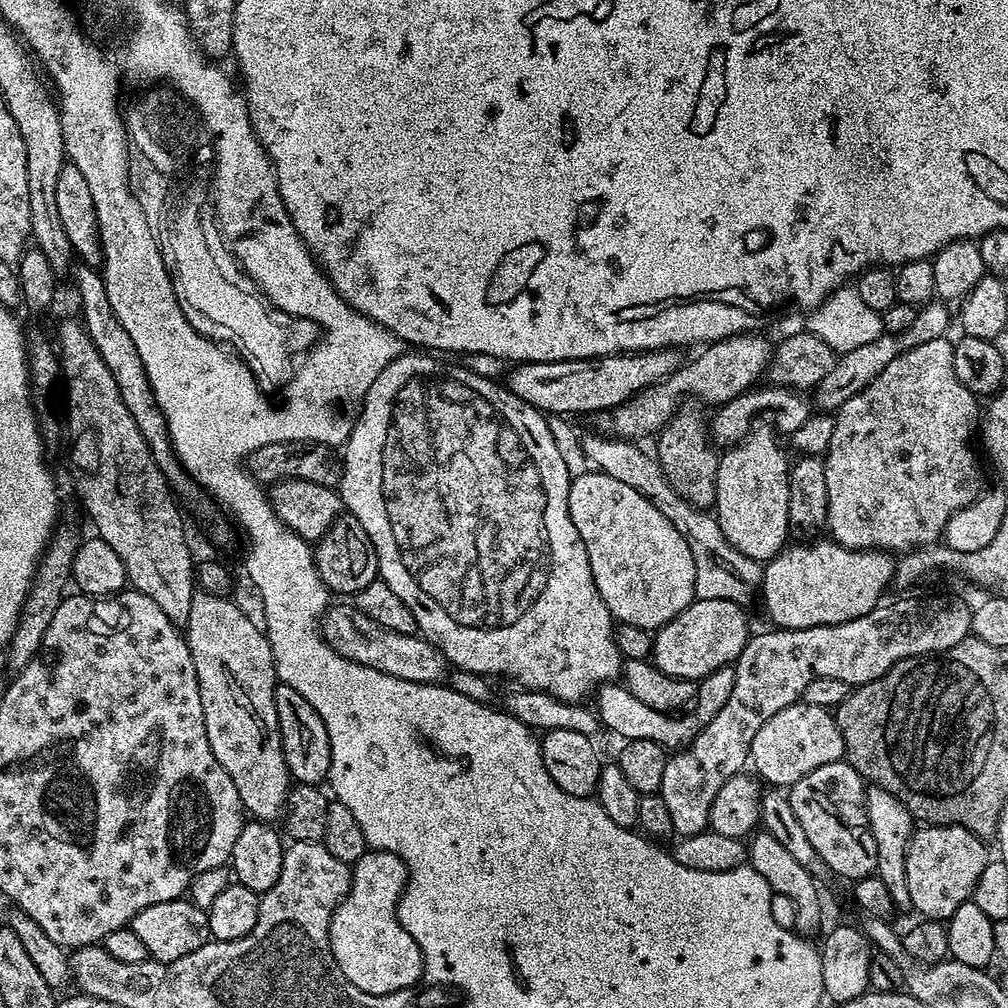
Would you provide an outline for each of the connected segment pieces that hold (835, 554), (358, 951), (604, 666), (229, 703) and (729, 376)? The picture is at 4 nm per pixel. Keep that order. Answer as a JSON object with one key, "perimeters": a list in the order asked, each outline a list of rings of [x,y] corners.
{"perimeters":[[[[825,538],[817,544],[796,544],[785,547],[779,556],[763,565],[759,599],[764,599],[764,612],[773,620],[776,628],[813,628],[823,624],[841,624],[854,618],[862,618],[881,607],[880,595],[893,583],[897,561],[887,552],[865,550],[854,552],[841,544]]],[[[369,850],[351,865],[351,870],[352,885],[344,895],[344,901],[333,910],[328,931],[330,950],[334,954],[334,962],[338,962],[338,970],[342,970],[342,974],[346,974],[346,978],[366,994],[385,996],[407,988],[415,989],[419,985],[416,983],[421,983],[424,974],[424,955],[418,942],[410,938],[410,934],[396,917],[396,907],[404,892],[404,885],[408,883],[407,864],[403,864],[389,852]]],[[[408,350],[396,358],[394,362],[390,362],[386,366],[386,370],[382,370],[382,374],[378,374],[378,378],[374,378],[374,386],[370,386],[370,390],[364,395],[363,404],[358,409],[356,423],[352,426],[352,433],[348,436],[348,443],[343,445],[342,448],[342,471],[338,485],[340,501],[343,502],[345,509],[351,516],[358,518],[358,522],[362,522],[362,530],[366,530],[366,534],[374,546],[379,579],[384,580],[386,586],[390,586],[390,590],[394,590],[394,594],[398,594],[398,598],[402,598],[402,602],[406,602],[410,614],[414,614],[414,622],[419,635],[423,636],[425,640],[429,640],[444,655],[445,661],[453,669],[474,672],[487,678],[509,676],[510,679],[517,680],[520,683],[517,685],[533,692],[549,692],[551,696],[559,700],[583,701],[585,698],[591,697],[594,690],[599,688],[601,684],[615,681],[619,677],[616,675],[620,672],[622,657],[616,645],[612,615],[606,606],[606,602],[602,602],[602,594],[598,594],[598,586],[594,586],[594,578],[590,570],[590,558],[586,554],[582,534],[578,534],[578,526],[574,526],[574,522],[570,518],[570,510],[568,509],[570,475],[568,476],[568,464],[564,461],[559,446],[556,445],[559,444],[558,437],[550,434],[550,426],[545,413],[539,412],[534,406],[530,406],[526,402],[522,402],[513,392],[508,391],[503,383],[495,384],[494,381],[487,380],[486,377],[479,376],[478,373],[471,372],[468,368],[459,368],[458,365],[447,364],[444,360],[447,359],[437,358],[435,355],[425,354],[420,350]]],[[[199,590],[194,594],[186,639],[194,658],[194,670],[198,674],[198,690],[202,694],[202,714],[210,750],[214,750],[214,758],[218,758],[222,770],[230,774],[245,813],[258,820],[276,822],[281,819],[288,803],[290,777],[282,751],[276,709],[278,656],[273,641],[267,638],[265,629],[255,619],[242,614],[231,598]]],[[[746,332],[743,336],[731,336],[725,340],[715,340],[712,344],[707,345],[692,361],[681,363],[680,369],[674,374],[670,374],[662,382],[652,384],[649,388],[644,388],[636,395],[631,396],[624,404],[619,404],[617,408],[611,409],[608,420],[607,431],[613,437],[623,438],[635,441],[636,436],[655,437],[660,430],[667,426],[668,420],[671,419],[676,412],[679,412],[685,402],[696,402],[692,400],[701,400],[704,404],[712,404],[711,406],[719,406],[730,402],[734,398],[738,398],[744,392],[749,391],[757,383],[755,382],[759,376],[763,377],[768,369],[768,365],[772,359],[774,351],[773,345],[768,345],[768,340],[764,336],[760,336],[756,332]]]]}

